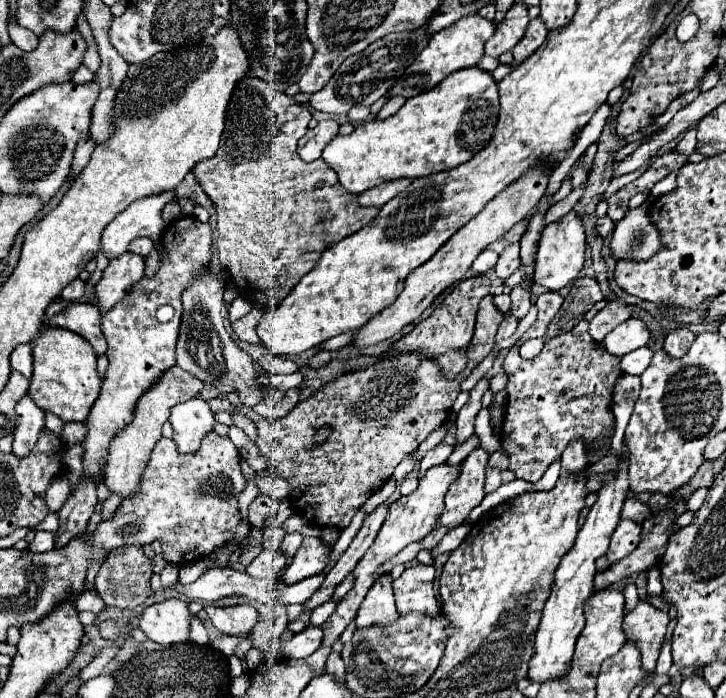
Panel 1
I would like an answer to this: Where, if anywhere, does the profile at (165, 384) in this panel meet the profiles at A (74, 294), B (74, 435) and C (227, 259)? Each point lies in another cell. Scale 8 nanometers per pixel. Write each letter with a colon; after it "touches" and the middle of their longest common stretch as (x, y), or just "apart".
A: apart
B: apart
C: apart

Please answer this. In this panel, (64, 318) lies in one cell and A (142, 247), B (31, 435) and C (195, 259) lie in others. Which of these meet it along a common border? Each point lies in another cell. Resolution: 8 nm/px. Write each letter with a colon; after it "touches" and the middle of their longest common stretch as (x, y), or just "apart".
A: apart
B: apart
C: touches (102, 334)

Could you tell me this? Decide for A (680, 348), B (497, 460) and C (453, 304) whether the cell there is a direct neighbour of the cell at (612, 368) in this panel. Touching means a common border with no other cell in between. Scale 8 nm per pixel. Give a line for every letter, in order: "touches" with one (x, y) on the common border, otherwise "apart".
A: apart
B: touches (506, 455)
C: apart

